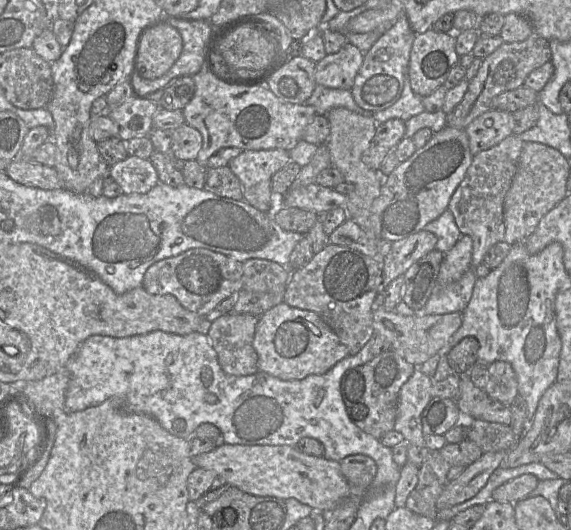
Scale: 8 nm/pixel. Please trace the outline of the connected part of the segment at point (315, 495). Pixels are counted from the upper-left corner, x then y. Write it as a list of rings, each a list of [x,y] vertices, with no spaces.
[[[222,444],[211,452],[194,457],[194,464],[196,467],[215,471],[221,482],[228,486],[235,486],[248,494],[283,500],[295,498],[310,506],[315,512],[333,509],[350,495],[350,485],[342,474],[340,462],[307,455],[296,446]]]

